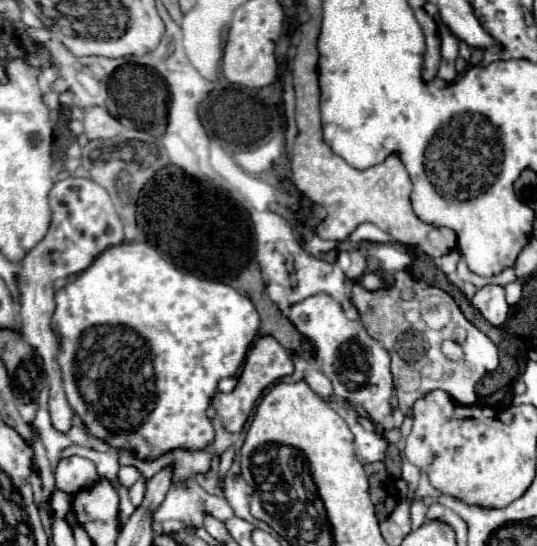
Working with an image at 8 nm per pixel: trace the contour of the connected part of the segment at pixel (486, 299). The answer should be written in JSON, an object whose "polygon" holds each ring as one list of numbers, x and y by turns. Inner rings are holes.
{"polygon":[[487,284,473,296,473,306,493,324,501,326,507,318,509,304,505,300,505,288,499,284]]}

